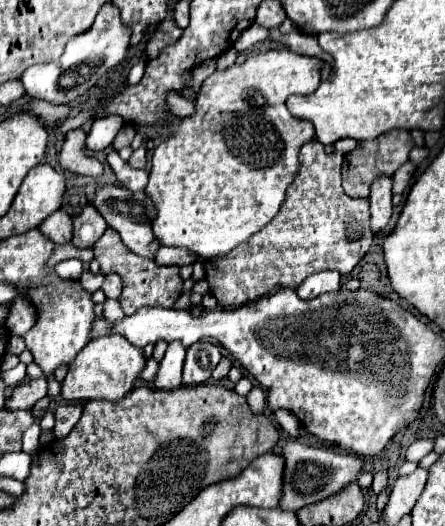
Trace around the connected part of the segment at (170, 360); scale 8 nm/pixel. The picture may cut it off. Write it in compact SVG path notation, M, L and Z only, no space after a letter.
M172 341L166 349L164 359L160 361L160 369L156 375L156 389L176 389L182 385L182 369L184 369L184 353L186 347L180 341Z

